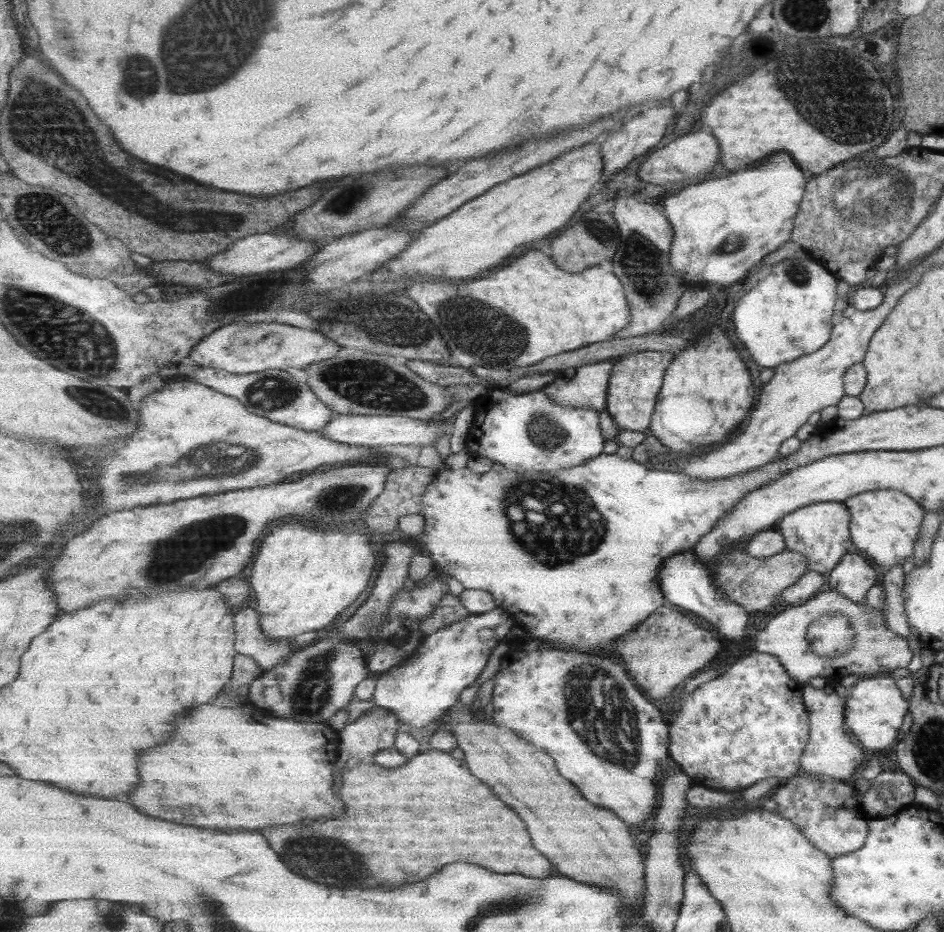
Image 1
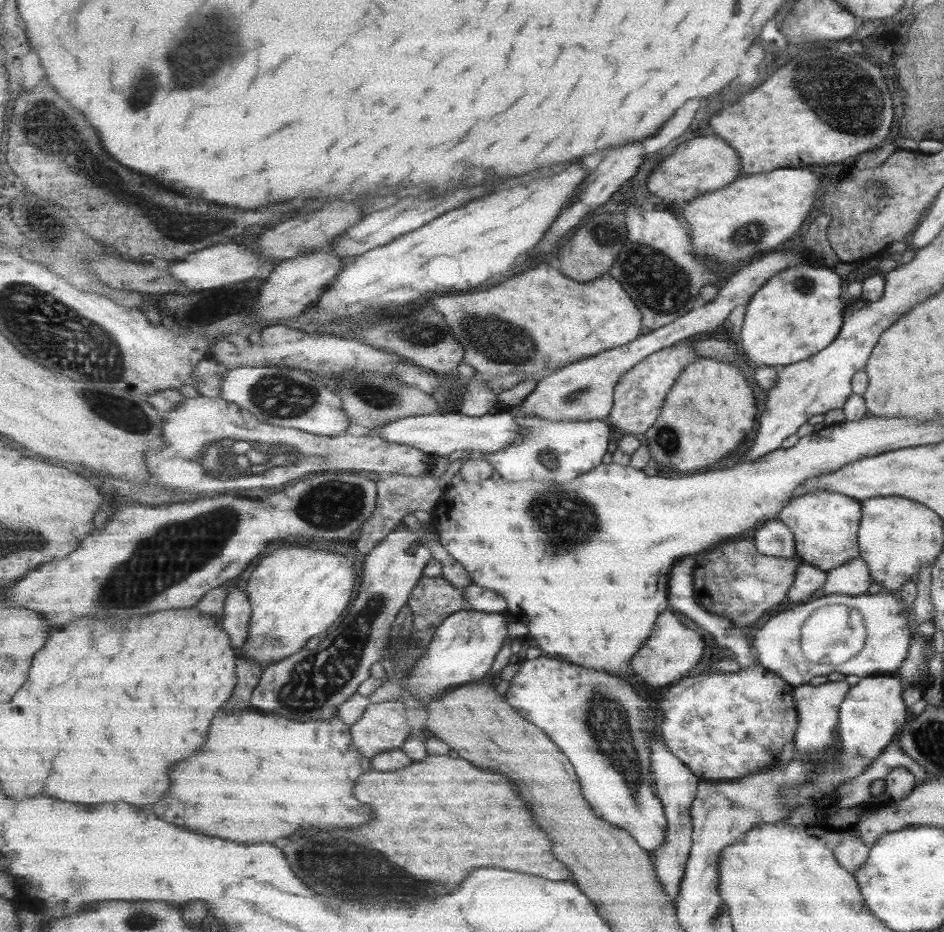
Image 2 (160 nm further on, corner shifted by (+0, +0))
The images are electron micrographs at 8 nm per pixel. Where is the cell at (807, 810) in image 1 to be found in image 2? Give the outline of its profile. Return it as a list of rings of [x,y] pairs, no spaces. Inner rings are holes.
[[[854,829],[839,830],[839,834],[839,845],[832,853],[837,864],[853,875],[866,859],[869,848],[863,845],[861,836],[858,836]]]

